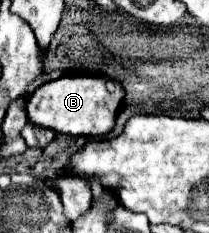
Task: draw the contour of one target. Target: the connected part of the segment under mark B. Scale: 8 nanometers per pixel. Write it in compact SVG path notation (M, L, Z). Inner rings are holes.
M62 76L40 86L26 104L28 120L36 126L44 126L68 136L100 136L108 134L124 100L124 88L118 80L104 76Z

